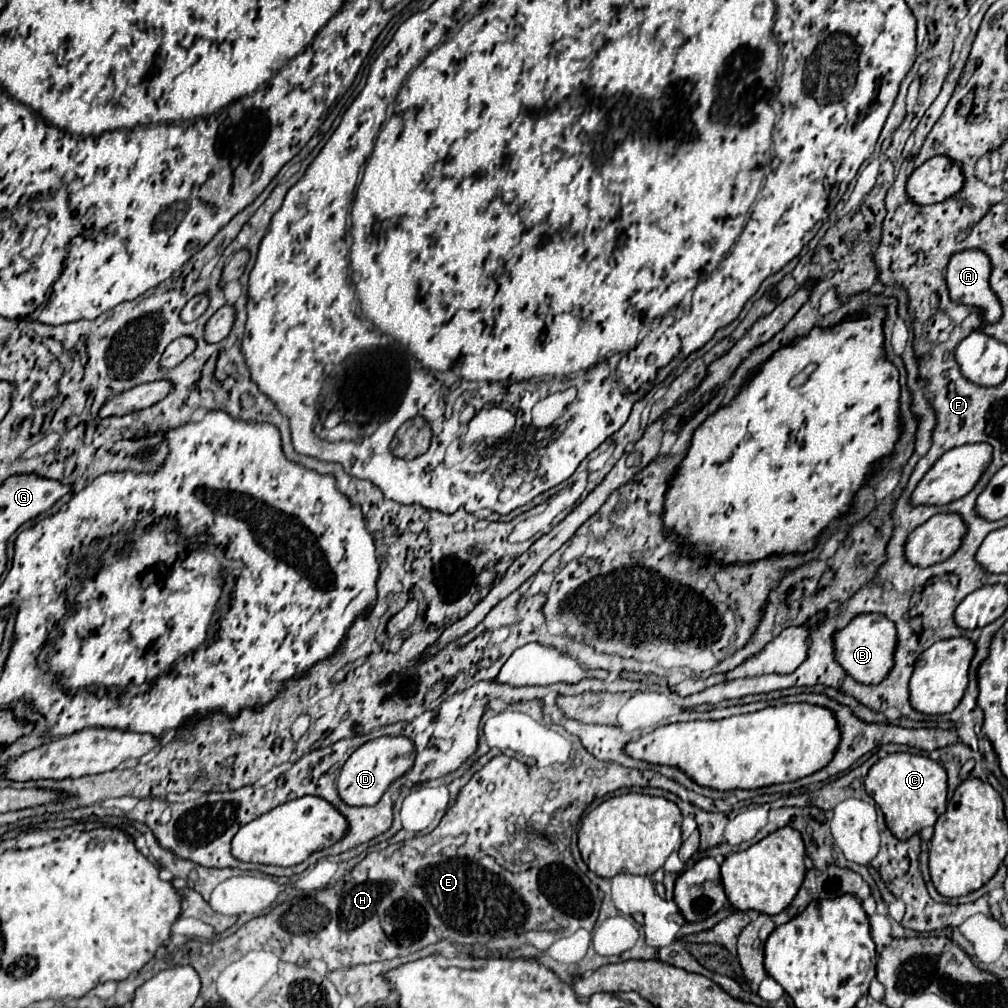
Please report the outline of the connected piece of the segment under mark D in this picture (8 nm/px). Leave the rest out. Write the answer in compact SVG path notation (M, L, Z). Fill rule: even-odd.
M376 737L366 741L362 747L358 747L350 759L344 763L340 775L338 775L338 793L346 805L362 807L362 805L376 805L384 791L402 775L406 775L416 761L416 747L408 737Z

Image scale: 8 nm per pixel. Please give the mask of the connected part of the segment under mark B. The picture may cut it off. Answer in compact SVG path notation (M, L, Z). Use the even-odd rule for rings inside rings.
M866 613L852 619L852 623L846 625L842 631L838 631L834 637L838 663L844 667L844 671L850 677L854 677L864 685L878 685L890 675L894 667L896 645L898 645L896 625L888 617L878 613Z

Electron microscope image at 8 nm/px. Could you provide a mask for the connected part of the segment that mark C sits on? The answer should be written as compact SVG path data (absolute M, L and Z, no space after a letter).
M892 753L878 763L874 763L866 775L866 793L882 809L884 819L892 835L900 841L920 833L924 827L932 827L936 819L946 811L946 769L922 755L912 753Z

